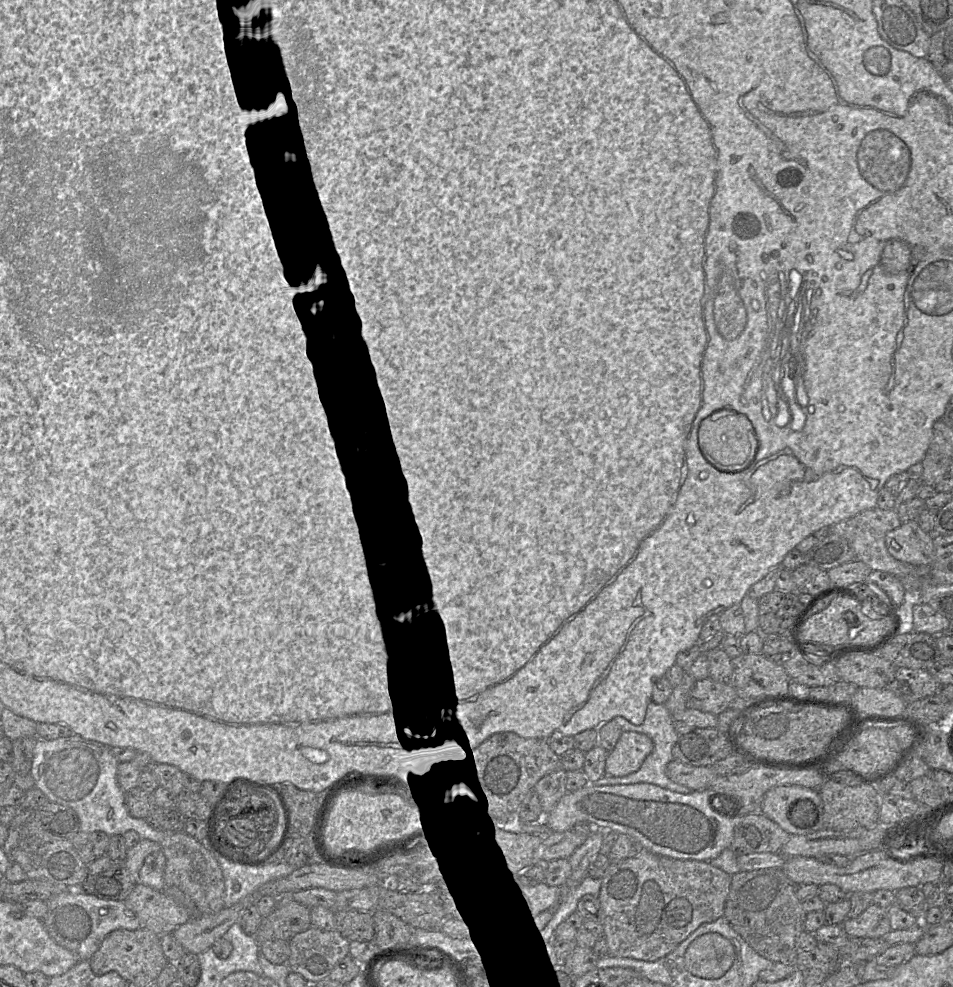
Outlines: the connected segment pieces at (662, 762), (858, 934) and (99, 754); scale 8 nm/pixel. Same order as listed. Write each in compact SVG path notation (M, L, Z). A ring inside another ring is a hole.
M650 701L647 706L646 715L643 722L639 725L635 725L629 722L627 719L617 716L614 720L622 731L635 731L638 733L646 734L653 741L653 749L651 753L645 758L641 767L626 776L609 776L607 774L603 775L600 779L596 781L589 781L589 783L594 785L617 785L617 784L635 784L635 783L650 783L655 784L660 787L679 792L679 793L689 793L692 791L687 786L680 785L673 782L666 773L666 767L670 761L674 759L673 757L673 747L677 741L677 730L673 724L673 718L669 710L666 708L665 704L654 703Z
M874 903L859 916L847 918L842 927L852 938L881 938L892 931L887 909Z
M71 734L57 739L36 739L31 775L35 787L49 799L76 811L83 832L102 831L111 835L123 835L135 831L141 839L161 844L168 834L153 828L146 819L131 816L124 803L124 792L117 781L120 762L113 756L110 747Z

